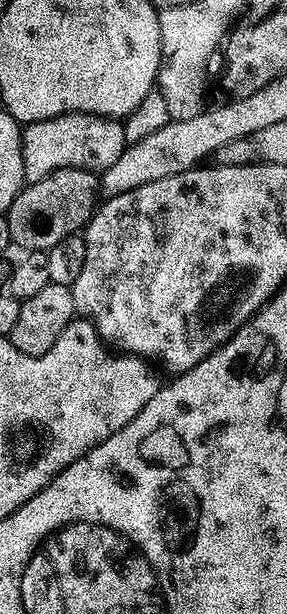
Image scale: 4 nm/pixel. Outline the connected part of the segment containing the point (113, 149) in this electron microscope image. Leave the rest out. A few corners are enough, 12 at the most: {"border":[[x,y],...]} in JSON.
{"border":[[62,114],[22,127],[24,183],[65,168],[105,171],[122,125]]}

